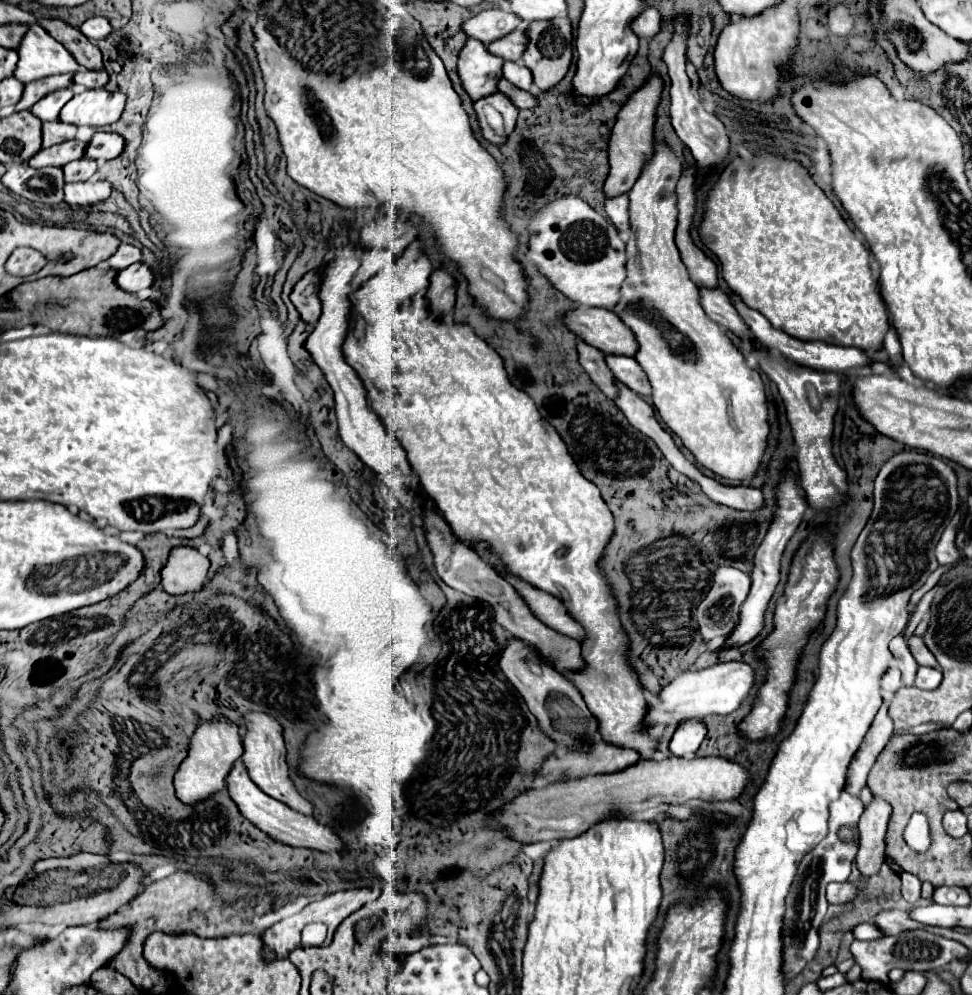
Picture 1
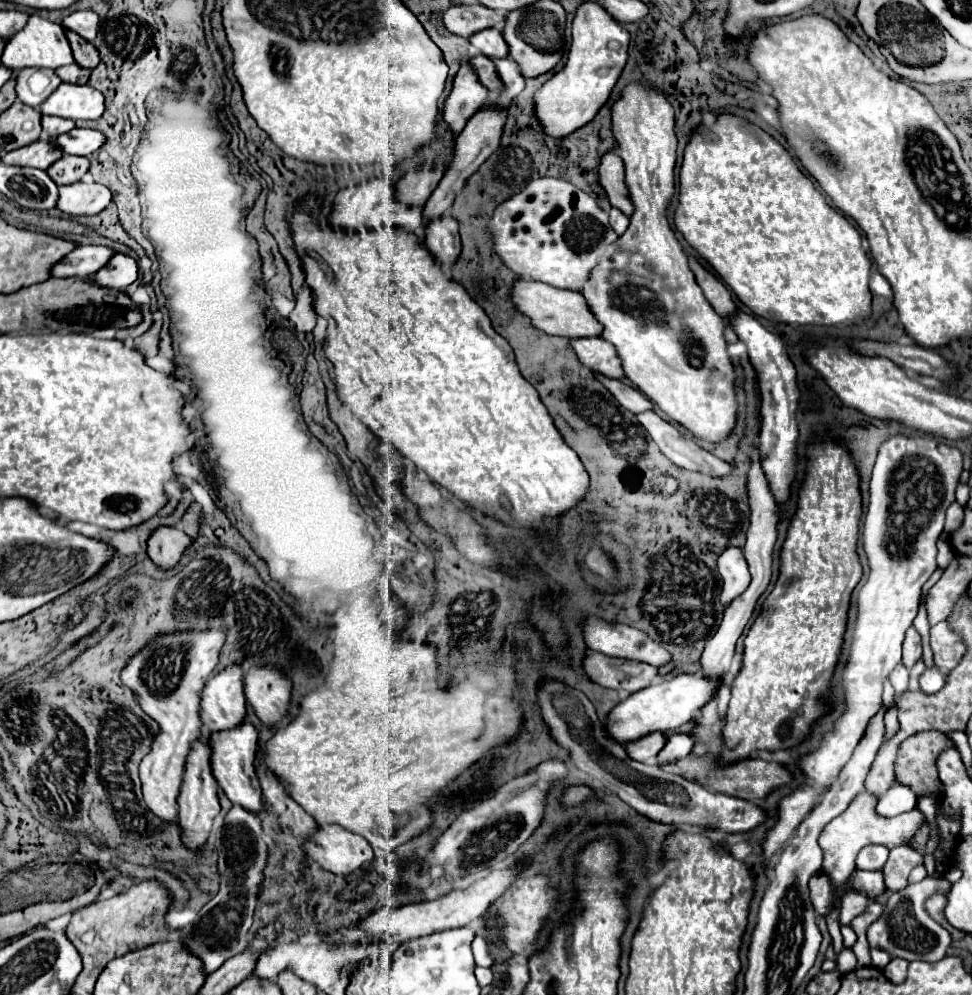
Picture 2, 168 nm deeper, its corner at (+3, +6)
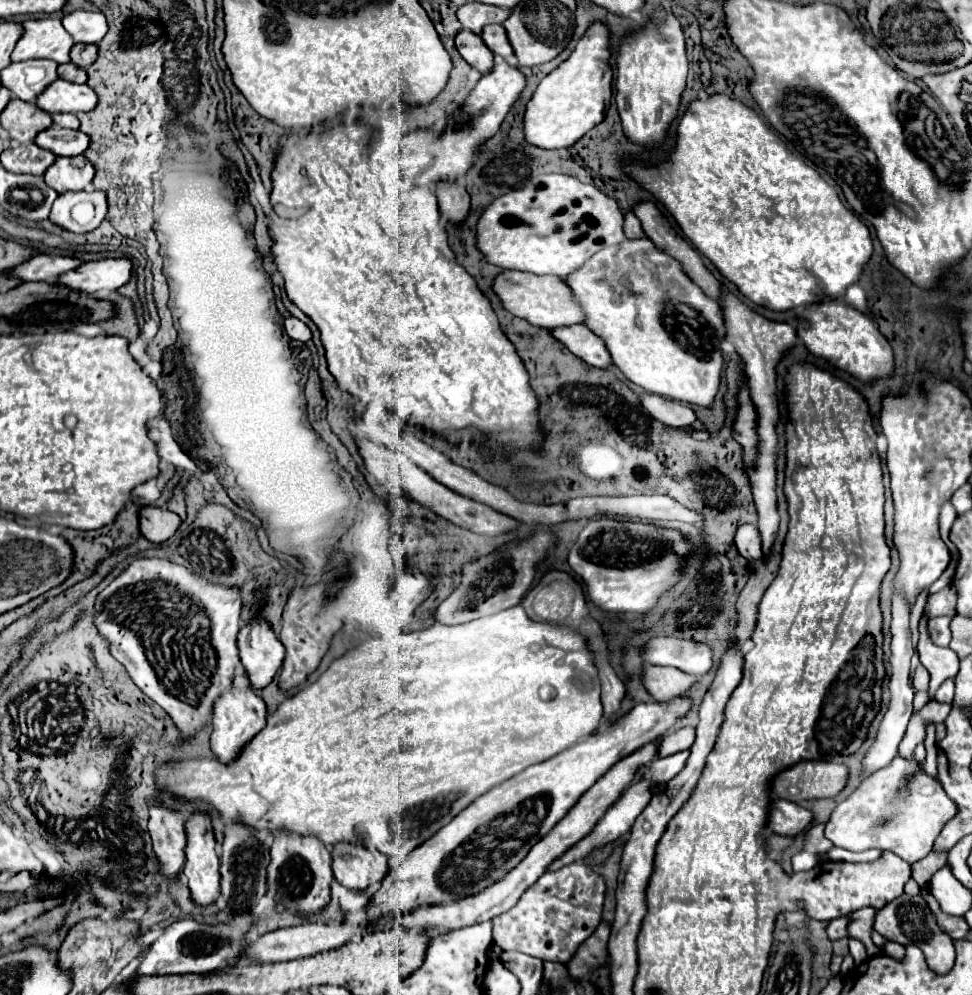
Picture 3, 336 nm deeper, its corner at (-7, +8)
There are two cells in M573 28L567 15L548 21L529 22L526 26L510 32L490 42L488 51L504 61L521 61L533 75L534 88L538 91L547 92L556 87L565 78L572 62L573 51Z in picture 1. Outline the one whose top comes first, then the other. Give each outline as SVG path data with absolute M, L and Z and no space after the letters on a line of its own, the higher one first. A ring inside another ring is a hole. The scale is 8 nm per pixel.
M564 15L554 20L529 22L525 30L528 33L529 42L521 62L532 72L534 88L542 92L550 91L565 78L572 62L574 47L570 20L567 15Z
M525 26L510 32L510 35L503 36L490 42L487 45L488 51L494 56L504 59L504 61L521 61L522 55L526 52L529 38Z

